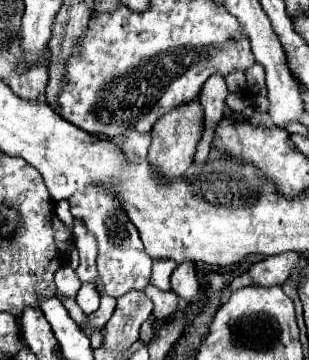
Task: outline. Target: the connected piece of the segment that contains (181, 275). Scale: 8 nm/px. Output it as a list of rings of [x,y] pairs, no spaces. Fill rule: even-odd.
[[[194,262],[178,264],[178,268],[172,272],[170,284],[172,284],[172,290],[180,298],[184,298],[188,304],[198,304],[200,302],[202,286],[200,286],[200,280],[194,272]]]

